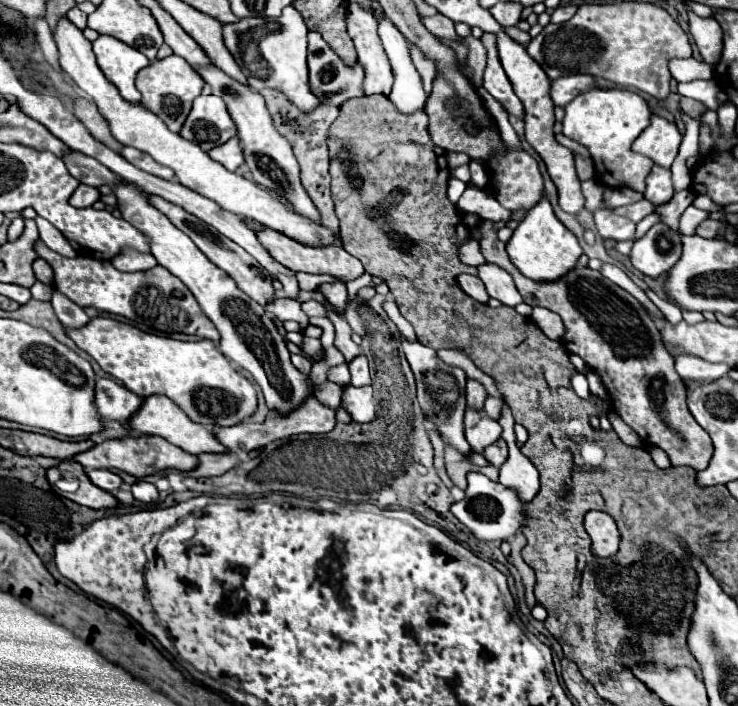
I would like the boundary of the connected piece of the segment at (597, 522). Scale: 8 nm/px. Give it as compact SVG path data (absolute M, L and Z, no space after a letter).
M601 511L585 513L585 531L591 537L591 551L597 557L611 557L619 549L619 531L611 515Z

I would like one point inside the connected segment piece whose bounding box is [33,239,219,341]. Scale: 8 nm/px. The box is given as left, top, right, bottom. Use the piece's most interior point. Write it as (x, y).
(157, 301)

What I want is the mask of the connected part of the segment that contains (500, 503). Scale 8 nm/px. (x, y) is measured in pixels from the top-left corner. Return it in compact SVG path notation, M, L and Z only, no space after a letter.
M467 473L467 489L461 501L451 505L451 513L479 539L479 541L513 541L517 533L523 531L529 515L527 501L523 501L513 487L503 487L501 483L491 481L483 473Z

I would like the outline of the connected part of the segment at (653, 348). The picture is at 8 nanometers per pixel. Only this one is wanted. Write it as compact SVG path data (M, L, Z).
M481 221L479 227L483 229L483 239L479 241L483 257L509 271L527 305L547 307L561 316L567 327L561 341L563 347L579 355L591 371L601 377L619 417L639 433L645 443L661 447L669 455L671 465L687 465L697 471L705 469L713 455L713 443L709 435L693 423L693 415L689 415L685 403L685 383L677 375L673 357L645 307L625 289L603 277L601 271L581 263L569 271L569 275L557 279L557 283L533 283L513 267L505 251L506 243L497 239L491 221Z

